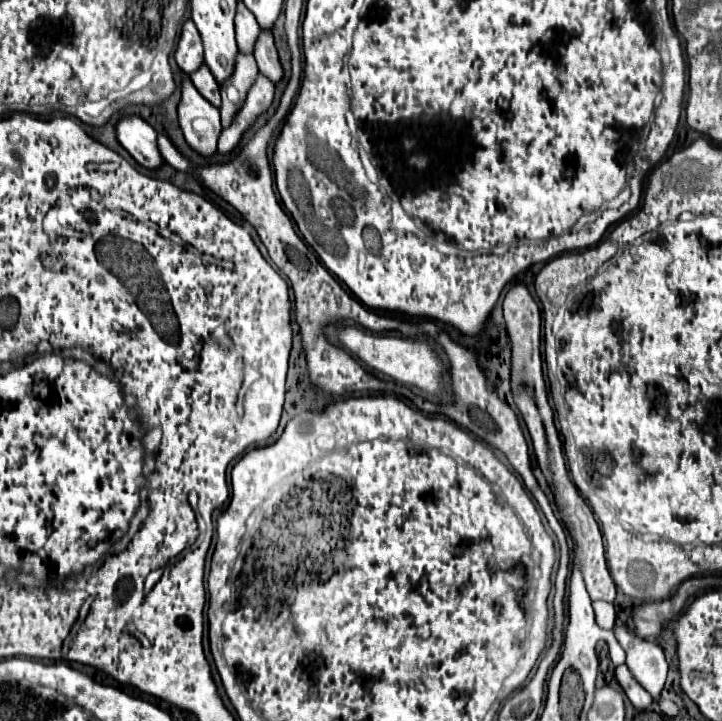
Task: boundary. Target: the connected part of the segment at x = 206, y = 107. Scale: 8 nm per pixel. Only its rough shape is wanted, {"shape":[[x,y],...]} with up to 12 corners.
{"shape":[[181,74],[179,126],[195,152],[211,156],[219,110]]}

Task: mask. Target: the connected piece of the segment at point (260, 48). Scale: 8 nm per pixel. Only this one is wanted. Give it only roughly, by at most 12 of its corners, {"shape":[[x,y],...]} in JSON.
{"shape":[[259,32],[253,54],[269,80],[283,76],[271,32]]}

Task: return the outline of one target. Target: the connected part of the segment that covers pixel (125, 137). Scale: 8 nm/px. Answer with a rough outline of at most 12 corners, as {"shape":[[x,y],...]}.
{"shape":[[141,116],[117,120],[119,144],[145,168],[157,168],[157,132]]}

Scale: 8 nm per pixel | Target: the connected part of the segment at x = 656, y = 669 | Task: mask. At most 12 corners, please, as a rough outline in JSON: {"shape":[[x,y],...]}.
{"shape":[[625,626],[615,636],[633,678],[661,694],[667,660],[659,644],[637,638]]}

